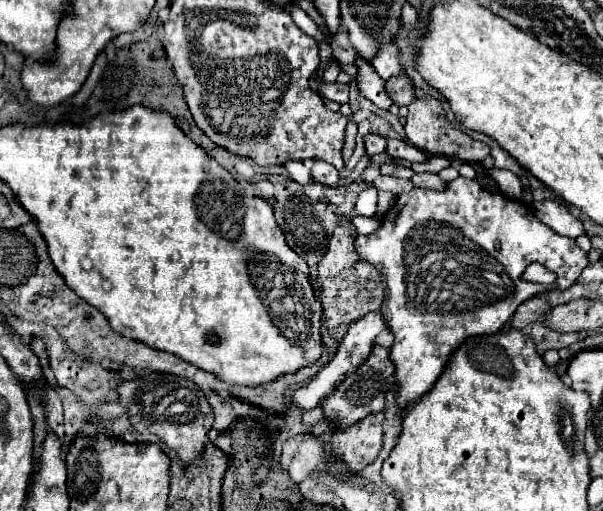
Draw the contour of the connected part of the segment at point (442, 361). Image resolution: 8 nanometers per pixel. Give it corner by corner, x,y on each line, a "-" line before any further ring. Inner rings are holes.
457,177
455,181
451,183
445,183
445,189
443,191
433,191
433,189
421,189
421,187
413,187
409,193
401,193
397,195
395,199
395,207
383,217
381,221
381,227
377,231
373,231
371,235
357,235
355,239
355,249
357,249
357,255
361,257
361,261
367,261
371,265
375,265
375,269
381,273
383,281
385,281
385,287
387,287
387,309
389,309
389,327
395,335
395,343
391,347
391,361
395,365
395,375
397,375
397,385
399,385
399,397
397,397
397,403
401,407
409,405
413,399
421,397
423,393
427,393
435,381
441,377
441,373
445,371
449,359
453,357
453,351
459,349
459,345
469,339
469,337
475,337
475,335
491,335
491,333
497,333
509,319
511,315
515,313
515,309
527,301
529,297
535,297
535,295
543,295
543,293
549,293
549,291
565,291
569,289
577,277
581,275
581,271
585,269
587,265
587,253
581,251
573,239
569,237
561,237
559,233
553,233
553,229
549,229
549,225
541,223
535,213
525,207
525,203
521,201
515,201
515,199
505,199
503,195
497,195
497,193
489,193
485,191
475,179
465,179
465,177
-
529,263
541,263
545,265
549,271
553,271
557,275
557,281
551,283
551,285
539,285
539,283
529,283
529,281
523,281
521,275
525,271
525,267

